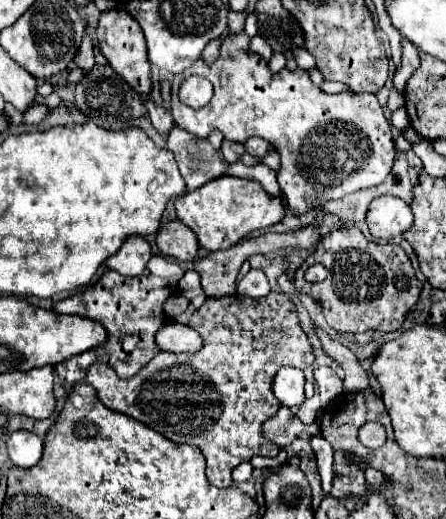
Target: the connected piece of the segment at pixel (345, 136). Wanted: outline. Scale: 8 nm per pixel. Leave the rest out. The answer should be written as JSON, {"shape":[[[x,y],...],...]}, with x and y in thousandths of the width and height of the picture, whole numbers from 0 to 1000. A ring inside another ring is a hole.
{"shape":[[[538,58],[529,66],[507,66],[493,81],[493,104],[475,123],[462,123],[457,112],[448,108],[448,116],[439,123],[430,123],[430,131],[422,131],[422,139],[404,139],[404,146],[390,146],[381,216],[395,231],[395,243],[404,243],[448,266],[466,266],[475,250],[493,250],[502,258],[502,266],[520,270],[520,274],[552,274],[561,262],[583,262],[592,270],[610,270],[610,277],[619,277],[619,289],[628,293],[628,308],[632,308],[632,324],[623,331],[623,351],[637,370],[641,393],[659,412],[677,412],[700,401],[717,401],[735,385],[758,385],[785,370],[834,362],[834,358],[848,358],[852,351],[861,351],[861,343],[870,339],[870,331],[883,316],[888,289],[883,289],[883,274],[879,274],[879,258],[874,258],[874,239],[870,239],[843,185],[839,181],[794,181],[794,177],[731,181],[717,173],[717,166],[709,166],[695,154],[686,135],[650,139],[646,131],[637,131],[614,143],[601,131],[596,116],[552,100],[552,92],[556,92],[552,69],[556,66],[547,58]],[[430,143],[466,150],[480,166],[480,185],[475,185],[471,200],[448,212],[430,212],[399,193],[404,158],[413,158],[413,150],[430,146]]]}

